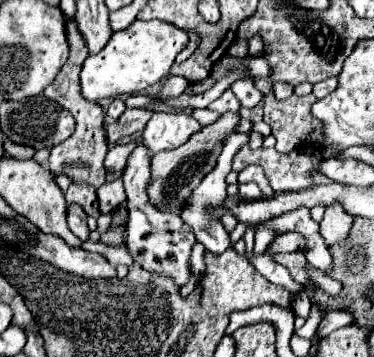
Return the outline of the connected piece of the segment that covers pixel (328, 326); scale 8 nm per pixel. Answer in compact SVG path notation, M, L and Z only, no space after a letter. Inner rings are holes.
M329 310L327 314L325 314L325 318L323 318L323 322L319 324L319 328L317 328L317 332L319 332L319 336L323 338L323 336L327 336L327 334L331 334L333 330L337 330L337 328L343 328L343 326L349 326L349 324L353 324L353 312L347 312L347 310Z

